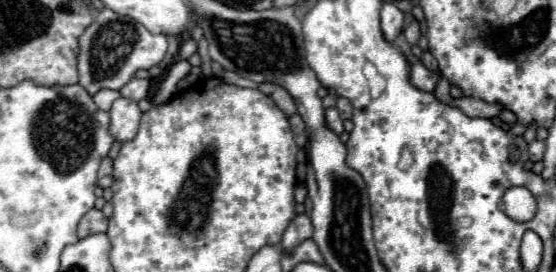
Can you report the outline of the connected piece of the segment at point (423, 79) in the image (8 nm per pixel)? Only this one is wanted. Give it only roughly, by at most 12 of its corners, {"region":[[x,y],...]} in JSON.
{"region":[[423,63],[411,67],[411,83],[433,91],[439,81],[435,71]]}

